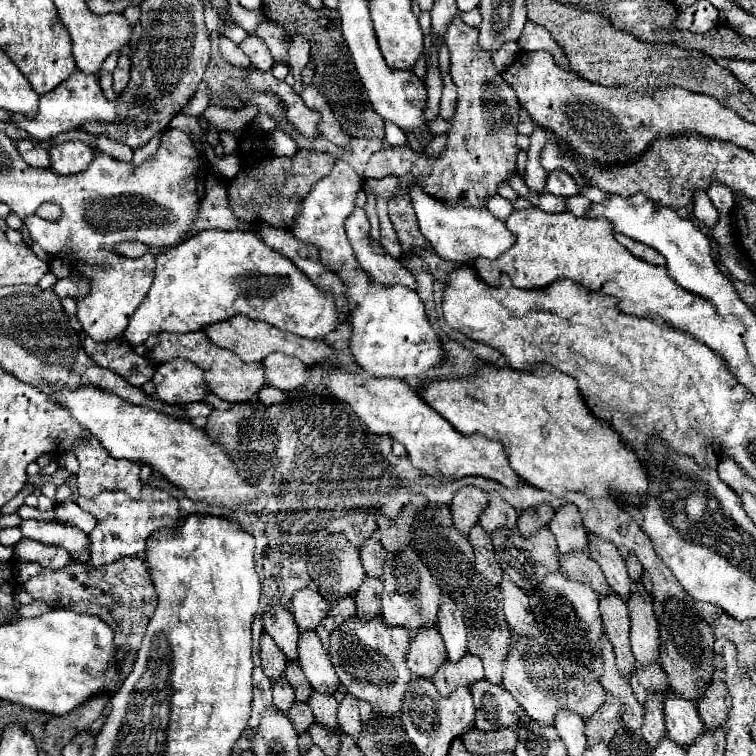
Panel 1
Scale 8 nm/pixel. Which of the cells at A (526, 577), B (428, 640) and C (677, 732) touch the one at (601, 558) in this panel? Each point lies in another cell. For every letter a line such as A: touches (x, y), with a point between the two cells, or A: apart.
A: apart
B: apart
C: apart

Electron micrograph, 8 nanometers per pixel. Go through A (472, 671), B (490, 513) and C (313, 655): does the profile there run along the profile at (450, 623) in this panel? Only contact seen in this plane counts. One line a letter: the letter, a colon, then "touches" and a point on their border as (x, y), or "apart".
A: touches (458, 658)
B: apart
C: apart

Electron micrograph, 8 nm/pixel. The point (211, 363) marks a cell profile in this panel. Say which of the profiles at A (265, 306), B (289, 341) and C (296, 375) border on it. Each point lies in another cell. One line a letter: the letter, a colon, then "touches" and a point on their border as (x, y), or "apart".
A: touches (180, 332)
B: touches (229, 349)
C: touches (264, 373)

